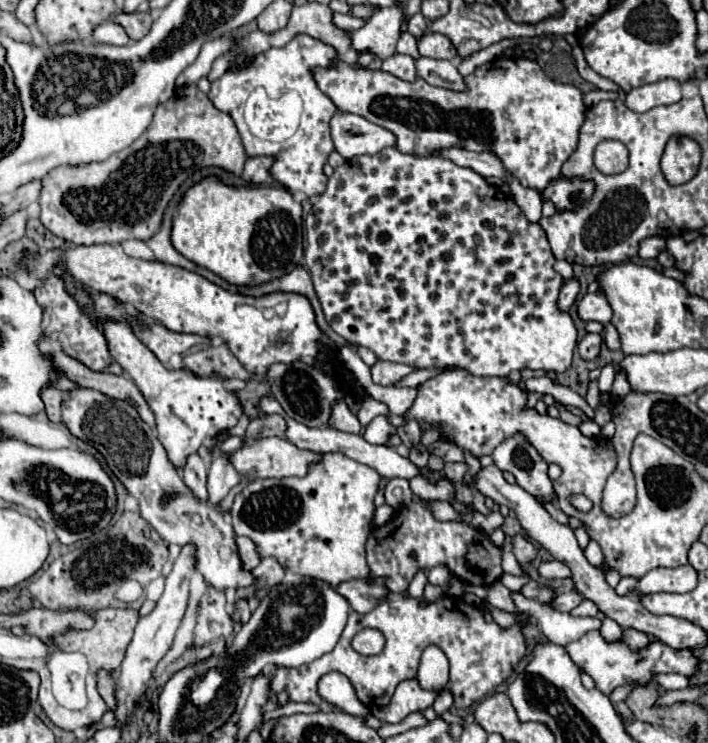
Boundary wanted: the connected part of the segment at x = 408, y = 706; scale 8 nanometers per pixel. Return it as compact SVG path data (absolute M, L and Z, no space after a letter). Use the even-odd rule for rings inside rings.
M406 680L402 684L398 684L398 688L392 696L392 702L380 710L374 710L374 716L380 718L382 722L396 724L396 722L404 720L408 714L432 706L434 698L436 698L436 692L422 690L416 680Z

